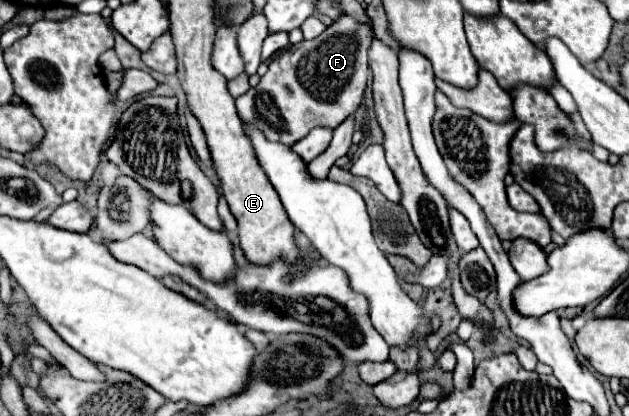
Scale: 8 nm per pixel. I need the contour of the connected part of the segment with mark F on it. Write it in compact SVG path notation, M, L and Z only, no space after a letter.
M340 16L318 38L304 40L280 52L280 56L270 62L260 84L236 100L240 120L260 128L268 140L288 146L302 140L312 128L322 126L334 130L342 120L350 118L362 102L368 84L370 38L372 32L366 24L350 16Z

